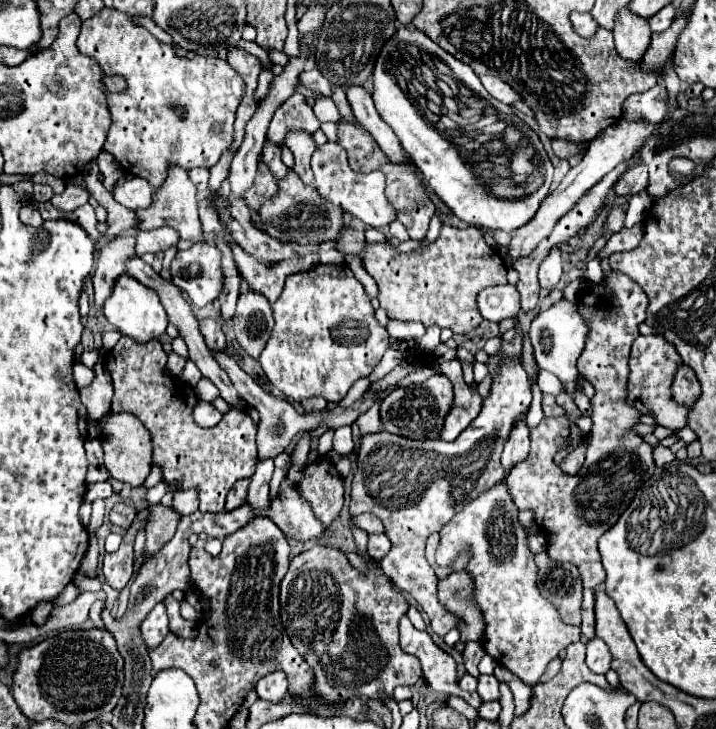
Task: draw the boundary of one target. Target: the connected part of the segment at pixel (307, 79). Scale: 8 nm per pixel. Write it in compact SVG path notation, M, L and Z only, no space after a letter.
M316 67L302 71L302 75L300 75L300 85L306 87L306 89L310 89L310 91L320 93L322 97L332 99L332 85L322 77L322 73L320 73Z

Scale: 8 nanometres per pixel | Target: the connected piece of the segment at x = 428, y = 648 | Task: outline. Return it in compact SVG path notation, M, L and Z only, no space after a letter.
M402 617L400 621L400 647L406 653L416 655L420 659L424 679L436 693L458 695L476 709L482 705L482 699L477 692L462 691L456 685L456 671L454 671L456 661L440 647L436 647L426 631L414 629L408 617Z

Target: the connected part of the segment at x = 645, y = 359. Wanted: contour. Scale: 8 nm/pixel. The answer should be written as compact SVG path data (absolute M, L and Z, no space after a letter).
M640 335L634 341L632 353L630 353L628 405L634 405L644 415L656 417L656 421L660 425L664 425L664 427L670 427L670 429L682 429L682 427L686 427L686 413L690 409L684 407L684 405L678 405L672 399L672 391L670 391L674 373L676 373L676 369L678 369L680 363L682 363L682 357L676 353L674 345L668 343L664 337L660 337L660 335L654 335L654 337Z

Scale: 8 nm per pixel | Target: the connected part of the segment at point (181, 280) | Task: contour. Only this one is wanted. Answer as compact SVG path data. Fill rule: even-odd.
M214 243L194 245L192 249L180 251L174 257L174 261L172 261L174 285L178 289L182 289L196 307L204 307L204 305L212 303L224 291L224 273L222 273L222 261L220 259L222 259L222 253Z

